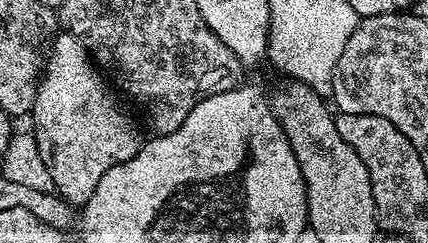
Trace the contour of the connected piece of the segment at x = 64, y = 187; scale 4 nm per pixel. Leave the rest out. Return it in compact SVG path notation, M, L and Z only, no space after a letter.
M66 32L56 33L39 79L33 133L37 148L41 148L41 160L45 160L49 176L53 176L54 193L72 208L82 208L93 196L101 176L109 168L137 156L141 145L138 128L119 107L110 89L81 40Z

